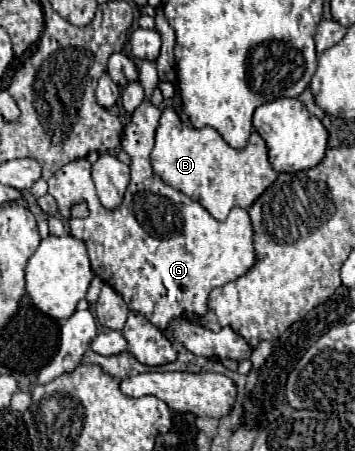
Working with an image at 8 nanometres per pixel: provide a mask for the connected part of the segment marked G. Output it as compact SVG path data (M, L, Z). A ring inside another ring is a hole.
M144 60L140 66L140 84L146 100L134 110L132 120L122 132L122 150L130 156L130 184L122 204L108 210L100 204L90 178L90 162L78 158L62 166L50 180L50 194L58 202L58 212L70 226L70 234L80 238L90 254L92 270L108 282L126 302L128 310L142 312L154 326L164 328L164 320L194 314L206 316L206 298L212 288L238 280L256 264L254 230L246 210L234 208L226 222L214 220L198 202L164 184L152 170L150 152L160 120L160 110L148 102L156 88L156 60ZM84 200L90 208L88 218L72 218L70 206Z

